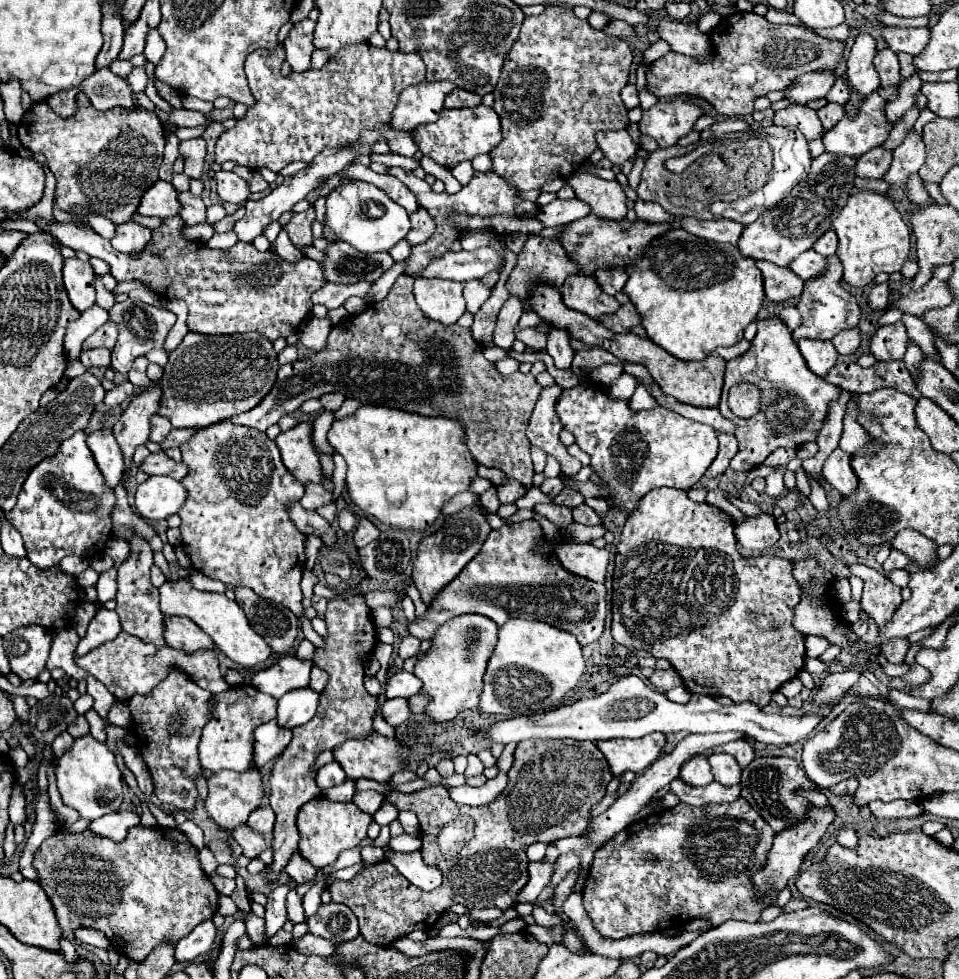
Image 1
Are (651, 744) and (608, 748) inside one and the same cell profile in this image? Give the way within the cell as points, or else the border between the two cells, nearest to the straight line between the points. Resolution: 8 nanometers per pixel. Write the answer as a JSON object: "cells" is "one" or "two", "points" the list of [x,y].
{"cells":"one","points":[[630,748]]}

